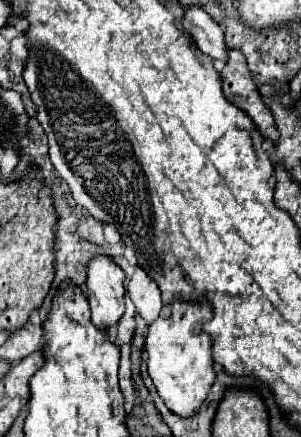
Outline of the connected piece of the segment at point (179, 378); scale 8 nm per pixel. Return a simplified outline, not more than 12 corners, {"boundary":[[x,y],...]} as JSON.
{"boundary":[[205,303],[163,307],[147,369],[181,419],[215,381]]}

